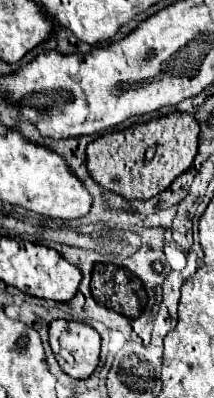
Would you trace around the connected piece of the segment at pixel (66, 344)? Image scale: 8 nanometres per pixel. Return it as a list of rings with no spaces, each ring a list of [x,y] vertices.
[[[52,321],[50,347],[62,371],[74,379],[86,379],[100,363],[100,335],[78,321]]]

